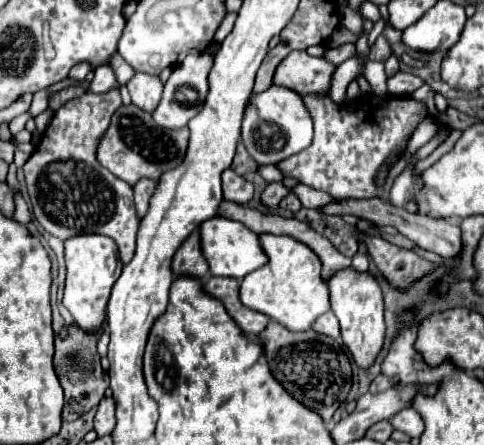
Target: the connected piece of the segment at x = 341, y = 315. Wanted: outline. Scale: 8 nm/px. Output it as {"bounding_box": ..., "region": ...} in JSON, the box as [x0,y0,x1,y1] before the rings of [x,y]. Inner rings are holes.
{"bounding_box":[328,267,386,367],"region":[[[344,267],[344,269],[338,269],[336,273],[332,273],[328,287],[330,287],[332,311],[340,321],[344,345],[348,347],[348,351],[352,353],[354,361],[360,367],[370,367],[374,357],[378,355],[378,351],[384,345],[384,331],[386,331],[384,299],[382,299],[382,291],[380,291],[376,277],[368,271],[360,273],[354,267]]]}

